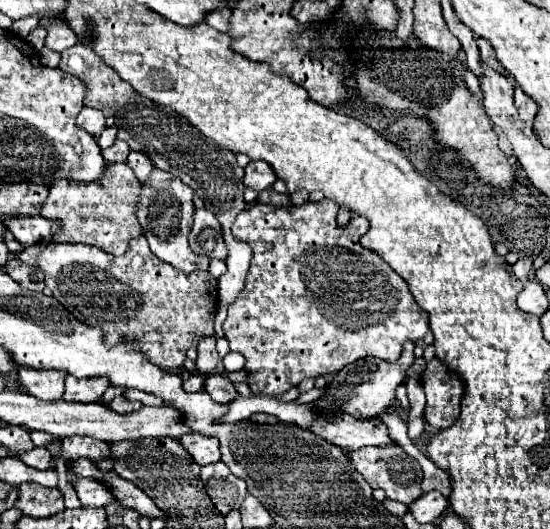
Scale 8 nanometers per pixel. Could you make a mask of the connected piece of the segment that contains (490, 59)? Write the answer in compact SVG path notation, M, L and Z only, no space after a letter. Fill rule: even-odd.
M476 39L478 41L478 47L480 47L480 57L482 57L482 61L486 63L486 65L490 65L490 67L494 67L494 71L500 73L501 75L509 76L509 73L502 67L500 63L498 63L498 59L496 59L496 55L494 55L494 49L490 47L490 43L486 41L486 39Z

